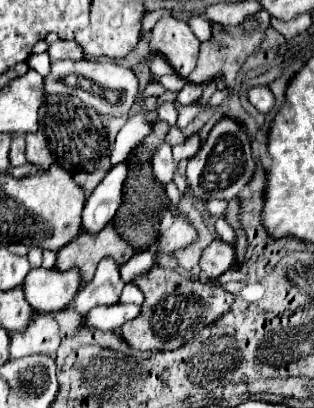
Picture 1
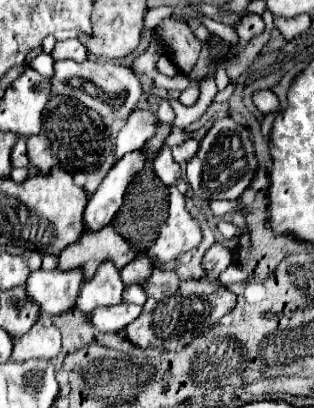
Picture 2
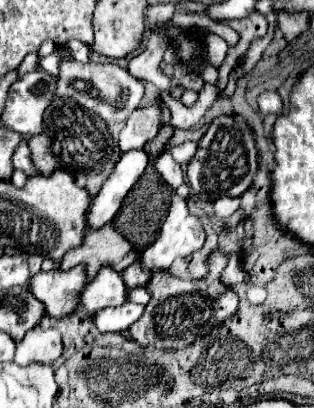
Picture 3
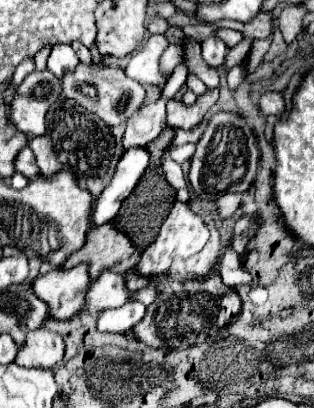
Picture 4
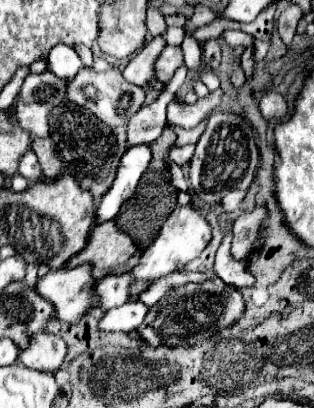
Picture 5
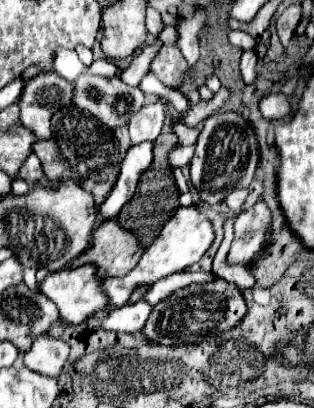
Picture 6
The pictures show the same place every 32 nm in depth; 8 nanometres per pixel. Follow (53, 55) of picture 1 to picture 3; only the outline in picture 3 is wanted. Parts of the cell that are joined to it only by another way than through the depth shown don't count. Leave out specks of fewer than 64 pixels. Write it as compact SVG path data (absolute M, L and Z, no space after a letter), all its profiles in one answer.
M70 40L66 44L60 44L62 50L68 50L70 56L76 60L76 62L88 62L90 60L90 50L86 44L82 44L80 40Z

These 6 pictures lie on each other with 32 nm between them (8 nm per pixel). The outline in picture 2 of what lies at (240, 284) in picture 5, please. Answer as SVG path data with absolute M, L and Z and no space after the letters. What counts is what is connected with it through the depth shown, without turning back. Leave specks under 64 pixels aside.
M232 262L226 270L224 270L224 274L218 278L220 280L220 284L230 284L230 282L242 282L246 278L246 274L240 270L240 266L238 266L238 262Z

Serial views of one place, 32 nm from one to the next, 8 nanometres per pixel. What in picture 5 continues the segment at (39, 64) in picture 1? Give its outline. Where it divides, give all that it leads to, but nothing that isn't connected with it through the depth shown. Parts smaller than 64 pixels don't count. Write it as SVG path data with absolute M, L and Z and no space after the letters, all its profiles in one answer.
M54 46L48 56L48 70L54 72L58 78L66 80L76 76L82 68L82 60L76 54L70 54L68 46Z

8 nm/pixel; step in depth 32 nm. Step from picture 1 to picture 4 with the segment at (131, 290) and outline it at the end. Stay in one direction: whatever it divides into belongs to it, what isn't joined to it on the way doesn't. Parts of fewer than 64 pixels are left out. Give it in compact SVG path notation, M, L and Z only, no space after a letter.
M148 286L148 288L144 288L144 290L136 290L136 292L130 294L132 300L142 302L144 306L150 306L150 304L156 300L156 296L158 296L158 290L156 290L154 286Z

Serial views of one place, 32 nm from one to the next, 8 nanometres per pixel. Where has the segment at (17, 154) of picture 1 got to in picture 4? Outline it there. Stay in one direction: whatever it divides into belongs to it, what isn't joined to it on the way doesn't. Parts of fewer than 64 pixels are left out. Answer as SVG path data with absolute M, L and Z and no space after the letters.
M26 146L26 148L22 148L20 152L18 152L18 156L16 156L16 170L18 172L22 172L28 180L32 180L32 178L36 178L38 174L40 174L40 170L36 168L36 162L34 162L34 156L32 156L32 150Z

